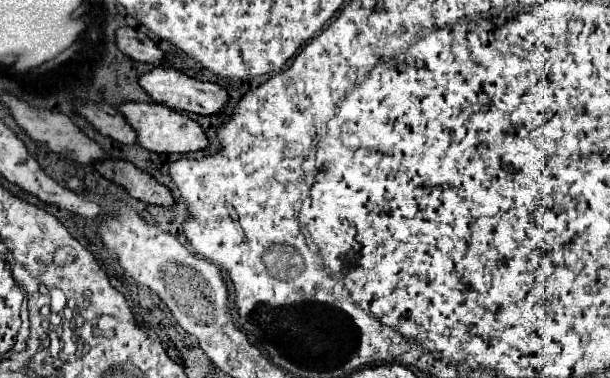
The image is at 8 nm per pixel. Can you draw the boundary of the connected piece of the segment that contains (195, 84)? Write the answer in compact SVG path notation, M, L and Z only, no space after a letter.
M154 67L146 73L140 75L138 83L142 85L142 89L160 105L166 105L166 107L172 107L174 111L190 111L190 113L200 113L200 115L212 115L212 113L218 113L224 109L226 101L228 101L228 93L216 85L216 83L202 83L202 81L196 81L172 67Z

